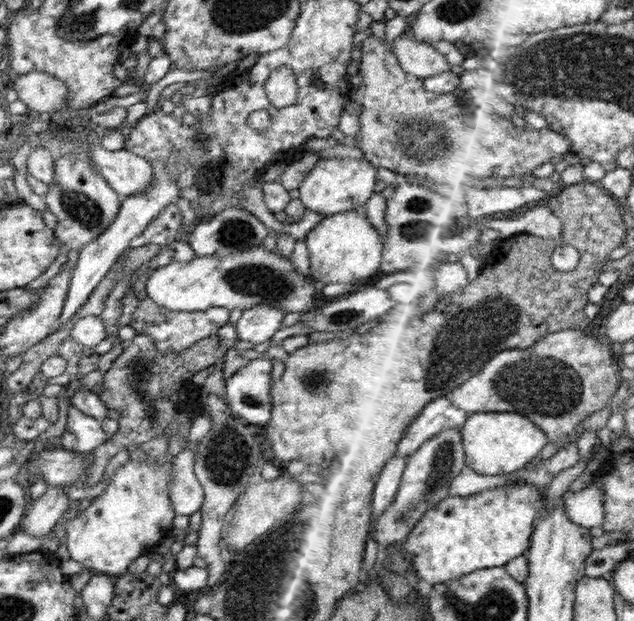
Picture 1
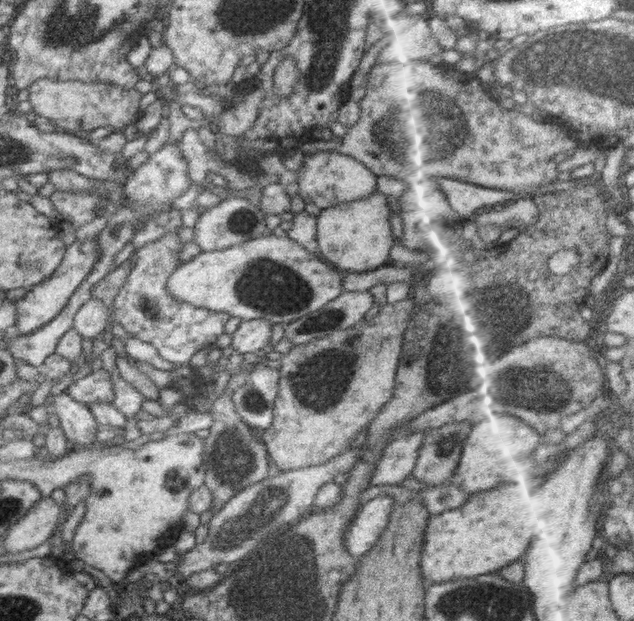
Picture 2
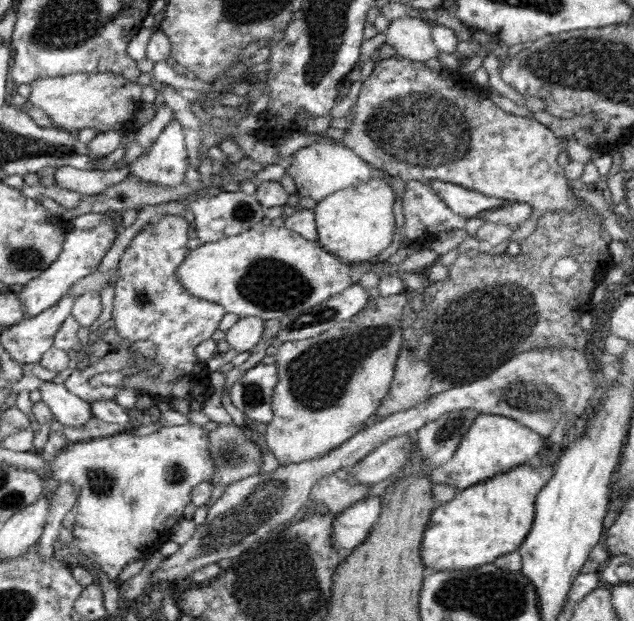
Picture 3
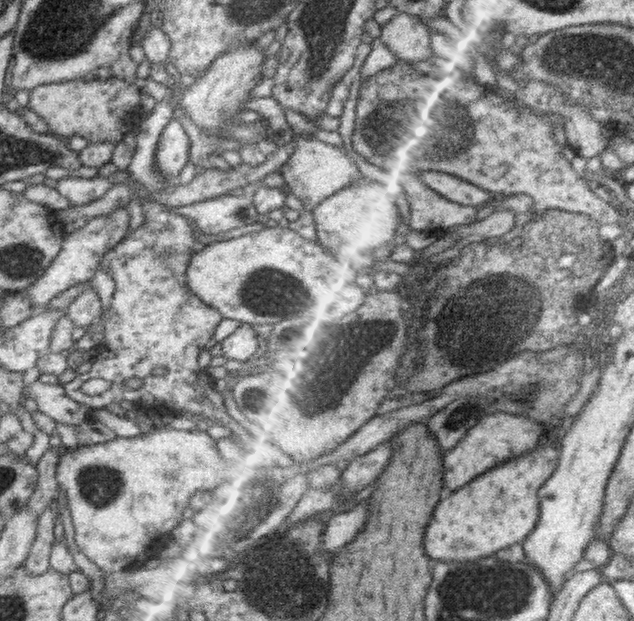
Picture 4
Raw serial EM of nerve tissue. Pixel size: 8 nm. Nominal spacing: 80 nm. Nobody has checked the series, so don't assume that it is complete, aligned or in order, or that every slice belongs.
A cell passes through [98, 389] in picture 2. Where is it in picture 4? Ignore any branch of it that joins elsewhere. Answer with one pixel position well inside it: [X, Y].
[154, 322]

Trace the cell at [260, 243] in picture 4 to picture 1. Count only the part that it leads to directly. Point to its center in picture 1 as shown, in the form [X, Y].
[244, 281]

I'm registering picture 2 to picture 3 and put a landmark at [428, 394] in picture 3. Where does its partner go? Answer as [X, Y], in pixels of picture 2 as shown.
[430, 400]

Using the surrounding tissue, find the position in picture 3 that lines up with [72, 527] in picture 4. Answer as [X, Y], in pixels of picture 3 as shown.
[75, 522]

